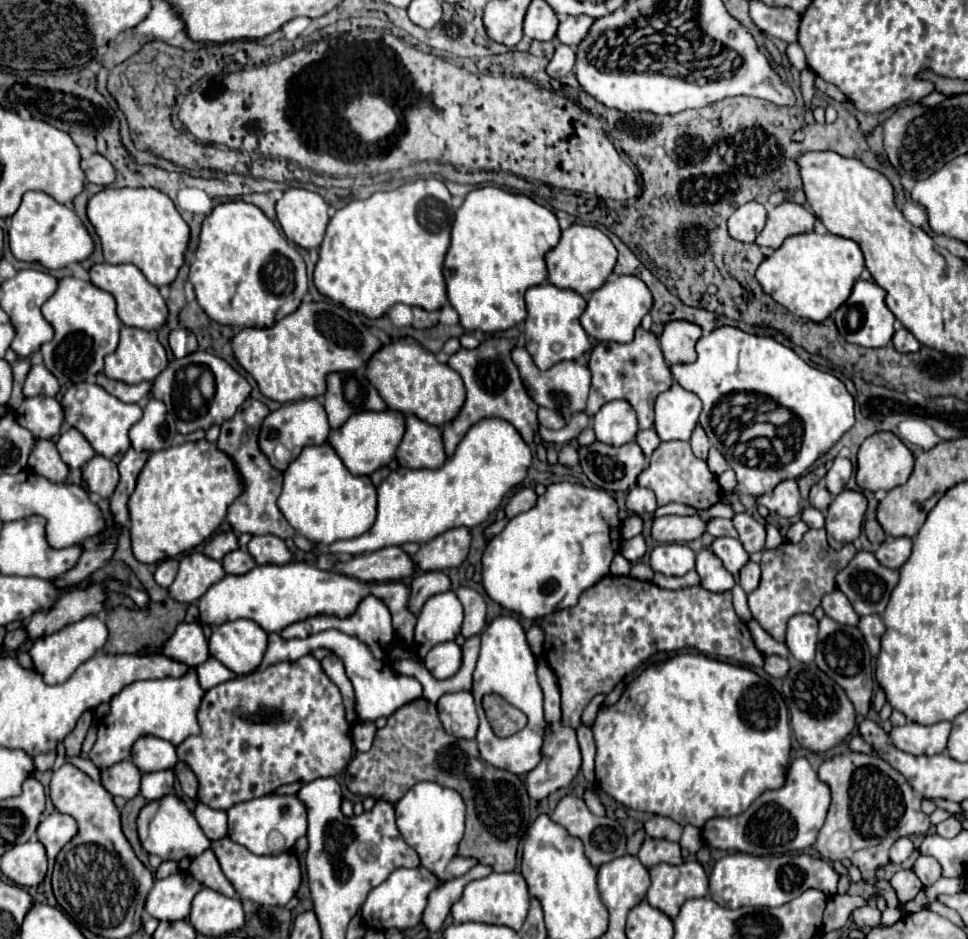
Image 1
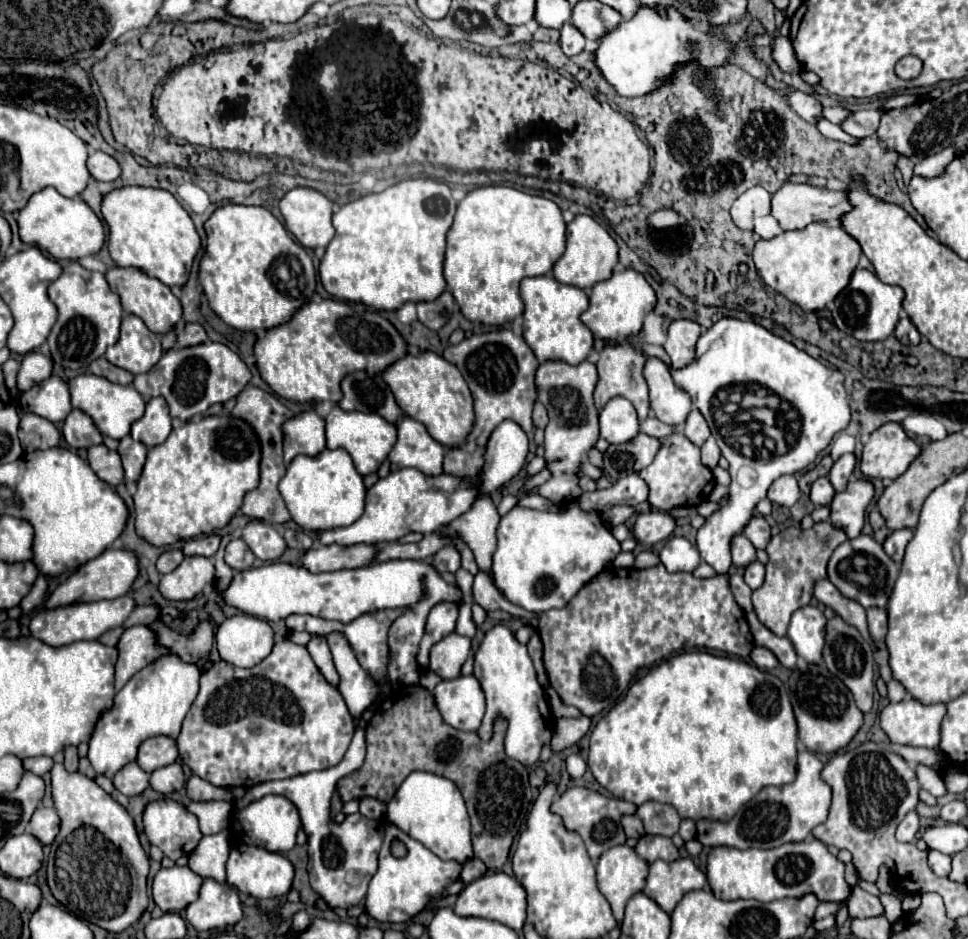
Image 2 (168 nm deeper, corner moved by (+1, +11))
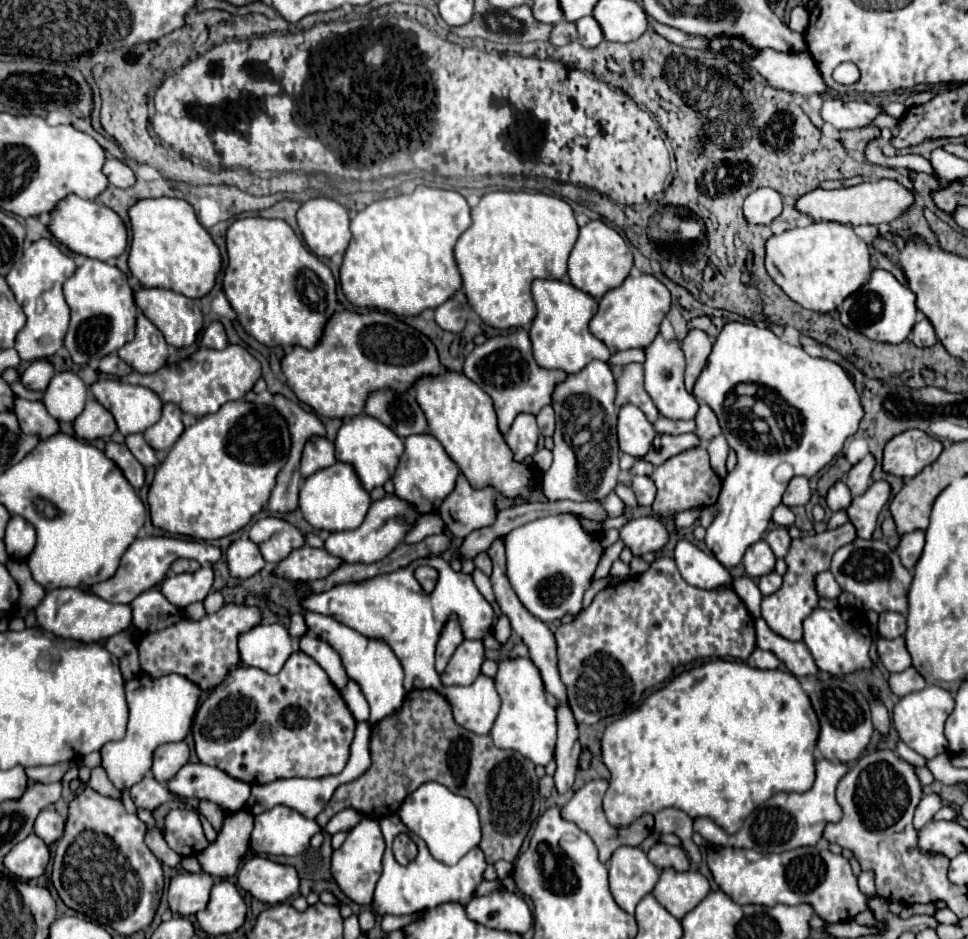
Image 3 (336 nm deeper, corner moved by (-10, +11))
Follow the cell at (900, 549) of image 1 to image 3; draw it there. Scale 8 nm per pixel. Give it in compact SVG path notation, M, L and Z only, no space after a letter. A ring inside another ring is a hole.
M915 530L915 532L901 536L901 542L897 546L897 554L901 556L901 562L905 564L905 568L913 570L915 562L919 560L919 556L923 552L923 546L925 546L925 532L923 530Z

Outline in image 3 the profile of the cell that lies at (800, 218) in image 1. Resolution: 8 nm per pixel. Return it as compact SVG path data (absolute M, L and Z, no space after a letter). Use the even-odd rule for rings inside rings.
M873 180L873 182L863 182L857 186L849 188L839 188L839 190L823 190L815 188L795 200L795 208L813 218L815 222L841 222L849 226L859 226L859 224L883 224L883 222L893 222L897 216L901 216L915 200L915 192L903 188L895 180Z

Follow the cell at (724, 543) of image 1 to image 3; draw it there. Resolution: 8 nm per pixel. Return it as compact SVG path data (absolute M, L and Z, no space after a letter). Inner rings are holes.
M759 540L759 542L755 542L753 546L747 548L747 552L743 556L743 564L745 564L747 576L759 578L765 572L771 572L773 570L775 556L773 556L769 544L765 540Z

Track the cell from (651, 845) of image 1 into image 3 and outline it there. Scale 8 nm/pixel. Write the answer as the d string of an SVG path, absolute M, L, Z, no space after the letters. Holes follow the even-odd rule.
M657 842L651 850L649 850L649 860L659 868L659 870L663 870L663 868L667 868L667 866L671 866L671 868L675 868L677 872L683 872L683 870L689 870L689 858L687 858L687 854L685 854L685 850L683 848L679 848L679 846L669 846L669 844L663 844L663 842Z

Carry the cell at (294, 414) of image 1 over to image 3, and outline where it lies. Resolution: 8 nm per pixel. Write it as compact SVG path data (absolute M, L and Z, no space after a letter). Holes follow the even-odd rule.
M311 436L311 440L305 444L301 454L301 476L311 476L313 472L327 468L329 464L335 464L335 446L325 436Z

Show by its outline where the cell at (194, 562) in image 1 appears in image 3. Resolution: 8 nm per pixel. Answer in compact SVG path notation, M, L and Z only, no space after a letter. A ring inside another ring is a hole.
M201 566L197 572L173 574L163 580L161 594L177 608L187 608L193 602L203 600L213 586L213 568Z

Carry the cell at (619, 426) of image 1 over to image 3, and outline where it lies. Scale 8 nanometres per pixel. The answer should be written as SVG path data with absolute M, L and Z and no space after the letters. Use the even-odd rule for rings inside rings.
M627 404L619 410L619 420L617 420L617 438L619 438L619 448L635 458L643 456L649 450L649 444L655 436L653 424L645 418L645 414L633 406Z

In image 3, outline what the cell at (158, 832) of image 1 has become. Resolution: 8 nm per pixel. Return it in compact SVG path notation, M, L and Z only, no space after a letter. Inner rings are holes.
M175 808L165 816L165 842L181 856L197 856L209 846L199 814L195 810Z

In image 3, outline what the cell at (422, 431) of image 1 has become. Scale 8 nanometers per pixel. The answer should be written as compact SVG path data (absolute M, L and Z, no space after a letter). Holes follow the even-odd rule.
M413 434L405 438L405 454L399 460L399 466L393 474L393 484L397 496L403 500L409 500L417 506L417 512L437 512L441 506L441 500L453 490L453 484L457 480L459 468L449 458L445 448L439 444L439 440L431 434Z

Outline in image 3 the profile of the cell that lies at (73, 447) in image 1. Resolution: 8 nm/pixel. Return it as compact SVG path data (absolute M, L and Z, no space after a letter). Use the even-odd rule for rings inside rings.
M91 398L87 400L85 410L75 418L73 428L75 428L77 438L91 442L97 438L109 438L117 430L117 424L111 412L105 410L101 404L97 404L97 400Z

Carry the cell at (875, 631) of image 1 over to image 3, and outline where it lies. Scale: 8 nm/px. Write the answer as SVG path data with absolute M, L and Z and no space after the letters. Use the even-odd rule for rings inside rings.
M881 612L879 614L879 634L883 638L899 638L905 632L905 616L899 612Z

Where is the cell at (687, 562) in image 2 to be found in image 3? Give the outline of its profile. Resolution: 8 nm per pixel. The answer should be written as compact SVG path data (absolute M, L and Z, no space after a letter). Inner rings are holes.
M681 540L675 546L675 562L681 572L681 576L697 586L697 588L723 588L731 586L731 574L727 568L721 566L721 562L703 550L699 550L695 544Z

